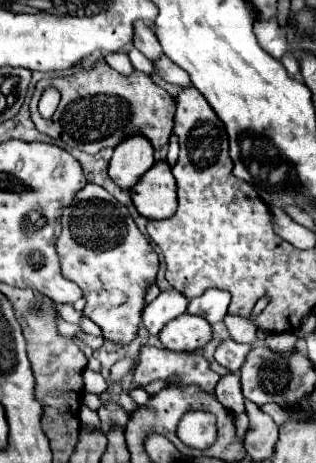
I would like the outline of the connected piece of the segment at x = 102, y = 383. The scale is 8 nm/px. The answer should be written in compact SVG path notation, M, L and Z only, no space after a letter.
M86 369L85 373L83 374L83 380L84 391L86 393L93 393L97 395L107 393L107 381L100 373Z

